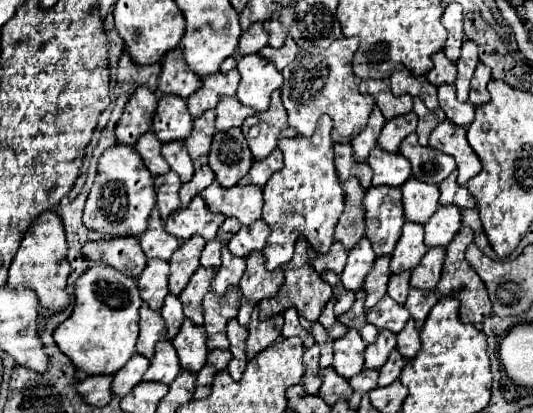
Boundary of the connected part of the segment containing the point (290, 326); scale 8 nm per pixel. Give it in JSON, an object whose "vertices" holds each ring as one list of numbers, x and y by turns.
{"vertices":[[290,308,290,310,284,312,284,328,282,328,282,336,284,336,284,338,300,336,306,348,314,346,314,338,300,326,300,322,298,322,298,314,296,314,294,308]]}

